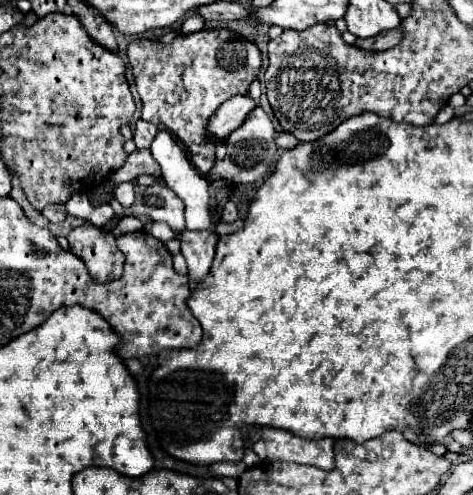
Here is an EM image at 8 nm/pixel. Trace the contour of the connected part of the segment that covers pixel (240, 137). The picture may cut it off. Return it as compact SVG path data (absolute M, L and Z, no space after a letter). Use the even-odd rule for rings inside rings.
M255 108L251 110L251 114L247 114L245 122L229 136L229 140L225 142L227 146L227 156L219 162L215 162L215 166L211 168L211 172L205 176L207 182L213 180L227 180L233 184L249 184L255 182L259 178L263 178L269 168L273 166L275 158L277 158L277 146L275 146L275 128L271 118L263 112L263 108Z

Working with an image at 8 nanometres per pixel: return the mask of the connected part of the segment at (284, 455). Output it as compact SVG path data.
M261 428L261 440L255 444L255 454L263 462L295 462L309 464L321 470L335 468L333 440L305 440L287 430Z

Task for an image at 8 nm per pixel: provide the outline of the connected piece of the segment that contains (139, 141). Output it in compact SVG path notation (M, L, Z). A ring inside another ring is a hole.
M137 120L137 126L135 126L135 132L133 132L133 140L135 140L135 146L141 150L141 148L149 148L155 134L159 132L159 128L151 122L145 122L145 120Z

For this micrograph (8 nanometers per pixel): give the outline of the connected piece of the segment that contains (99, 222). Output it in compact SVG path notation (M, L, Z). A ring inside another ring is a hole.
M105 204L105 206L97 206L97 208L93 206L93 212L89 214L89 220L87 222L91 222L97 228L103 228L111 220L113 220L113 208L109 204Z

